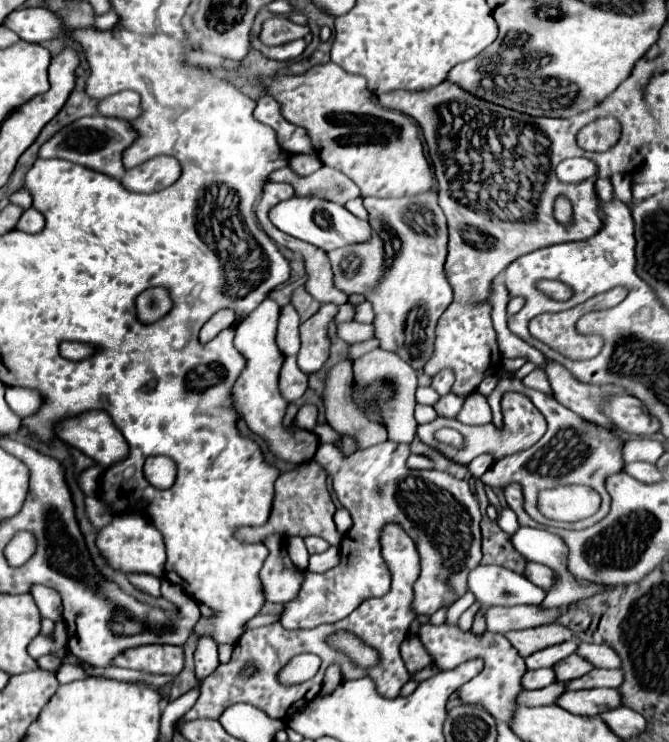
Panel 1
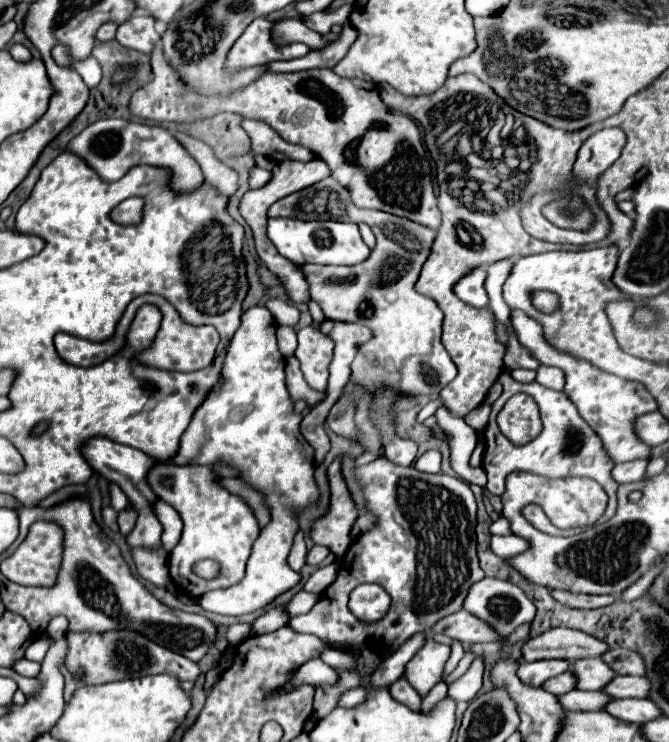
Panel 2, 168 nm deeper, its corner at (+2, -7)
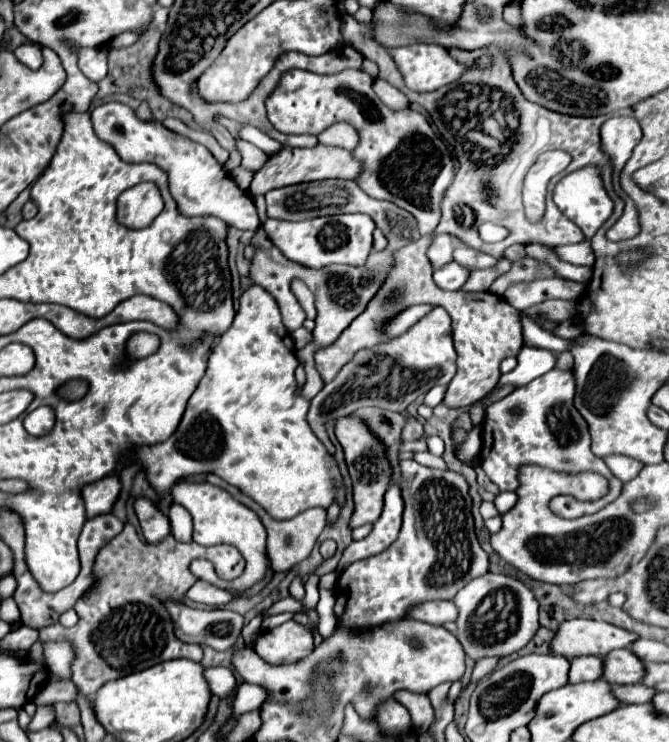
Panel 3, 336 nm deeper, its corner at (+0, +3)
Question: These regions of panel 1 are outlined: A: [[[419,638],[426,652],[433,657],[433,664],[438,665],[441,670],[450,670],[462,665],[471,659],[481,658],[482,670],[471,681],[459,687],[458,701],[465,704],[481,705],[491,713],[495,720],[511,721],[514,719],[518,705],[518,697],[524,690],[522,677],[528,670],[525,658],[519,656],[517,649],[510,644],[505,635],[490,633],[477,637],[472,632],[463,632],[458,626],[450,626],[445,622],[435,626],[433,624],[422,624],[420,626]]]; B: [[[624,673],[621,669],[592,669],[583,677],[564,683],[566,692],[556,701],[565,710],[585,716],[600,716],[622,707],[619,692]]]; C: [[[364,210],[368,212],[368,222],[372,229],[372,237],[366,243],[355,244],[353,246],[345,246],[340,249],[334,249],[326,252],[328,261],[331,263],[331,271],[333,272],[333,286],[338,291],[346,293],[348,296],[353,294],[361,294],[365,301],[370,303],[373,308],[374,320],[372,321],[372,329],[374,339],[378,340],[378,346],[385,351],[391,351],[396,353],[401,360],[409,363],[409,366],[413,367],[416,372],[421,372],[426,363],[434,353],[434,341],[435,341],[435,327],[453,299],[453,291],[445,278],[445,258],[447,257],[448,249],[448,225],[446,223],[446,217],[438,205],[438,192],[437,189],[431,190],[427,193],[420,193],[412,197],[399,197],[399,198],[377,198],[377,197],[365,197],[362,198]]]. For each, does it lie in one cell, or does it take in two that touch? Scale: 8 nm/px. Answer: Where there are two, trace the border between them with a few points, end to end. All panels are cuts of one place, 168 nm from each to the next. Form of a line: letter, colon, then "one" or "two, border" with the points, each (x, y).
A: one
B: two, border (617, 688), (596, 687), (566, 690)
C: one

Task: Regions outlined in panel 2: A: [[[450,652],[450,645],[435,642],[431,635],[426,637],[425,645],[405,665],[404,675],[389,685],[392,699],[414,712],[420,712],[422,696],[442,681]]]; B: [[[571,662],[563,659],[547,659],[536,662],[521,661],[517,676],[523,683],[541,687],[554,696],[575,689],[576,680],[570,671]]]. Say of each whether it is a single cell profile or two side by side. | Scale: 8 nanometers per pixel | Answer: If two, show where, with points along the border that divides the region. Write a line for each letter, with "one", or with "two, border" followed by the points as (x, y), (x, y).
A: two, border (404, 675), (406, 681), (421, 697)
B: two, border (569, 671), (563, 671), (554, 675), (539, 686)

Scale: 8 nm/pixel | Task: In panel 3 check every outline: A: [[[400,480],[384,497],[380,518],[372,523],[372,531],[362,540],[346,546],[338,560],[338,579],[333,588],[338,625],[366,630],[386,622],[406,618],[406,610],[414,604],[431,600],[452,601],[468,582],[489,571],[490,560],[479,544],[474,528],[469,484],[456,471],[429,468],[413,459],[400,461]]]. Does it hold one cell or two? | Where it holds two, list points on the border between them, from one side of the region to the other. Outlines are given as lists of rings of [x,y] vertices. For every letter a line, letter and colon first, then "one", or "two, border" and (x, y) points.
A: two, border (399, 482), (404, 507), (397, 537), (379, 553), (354, 561), (338, 572)

